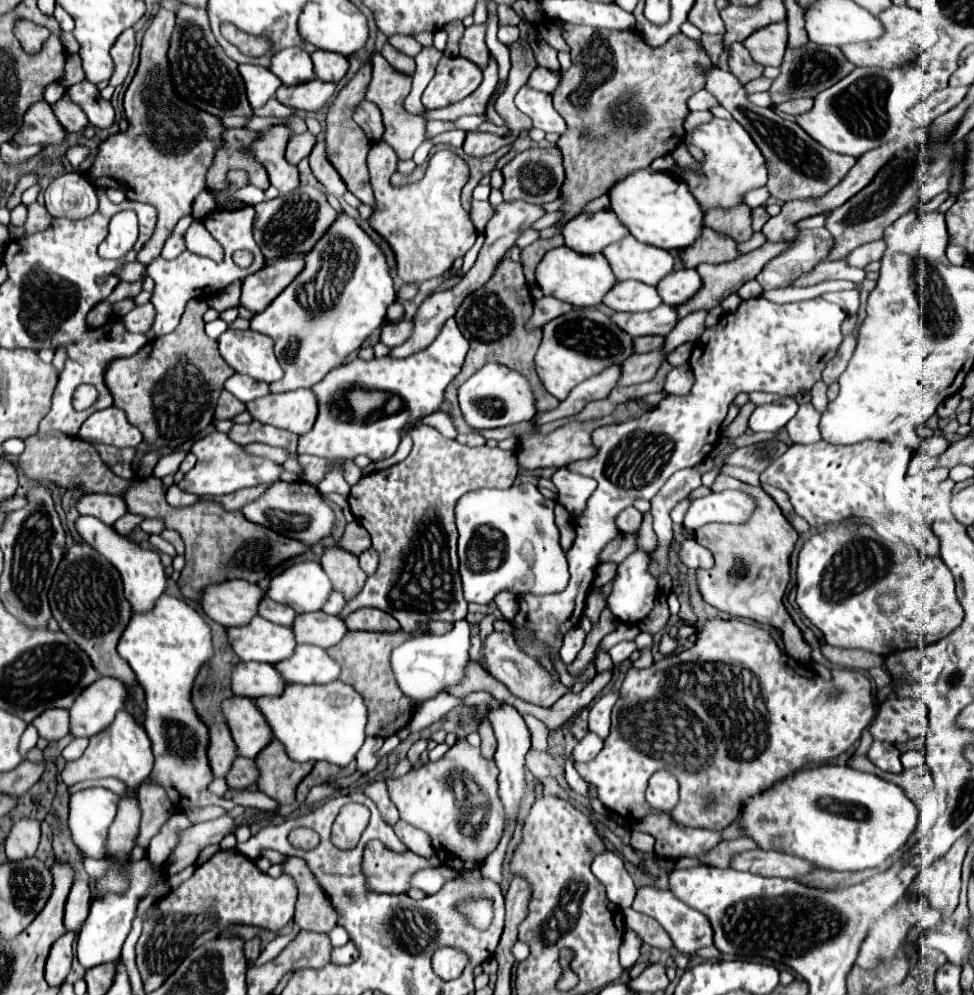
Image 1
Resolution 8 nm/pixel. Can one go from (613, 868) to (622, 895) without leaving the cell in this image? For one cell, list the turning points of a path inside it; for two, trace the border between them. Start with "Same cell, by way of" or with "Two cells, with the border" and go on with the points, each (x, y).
Same cell, by way of (616, 882)

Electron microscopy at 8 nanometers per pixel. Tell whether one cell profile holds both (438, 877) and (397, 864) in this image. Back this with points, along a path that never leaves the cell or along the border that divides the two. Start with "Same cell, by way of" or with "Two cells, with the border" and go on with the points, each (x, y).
Two cells, with the border (410, 888), (412, 877), (417, 872), (420, 872), (424, 869), (438, 868), (439, 866), (441, 866)

